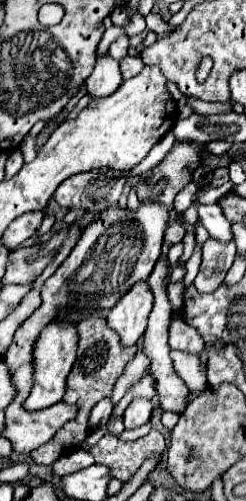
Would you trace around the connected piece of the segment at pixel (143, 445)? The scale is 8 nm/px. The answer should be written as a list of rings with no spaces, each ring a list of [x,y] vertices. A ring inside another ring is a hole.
[[[152,430],[150,434],[132,442],[122,442],[117,436],[107,433],[96,446],[90,448],[96,464],[110,466],[112,476],[124,482],[128,482],[136,474],[136,470],[140,470],[146,458],[156,456],[158,460],[162,460],[164,450],[166,442],[158,430]]]

